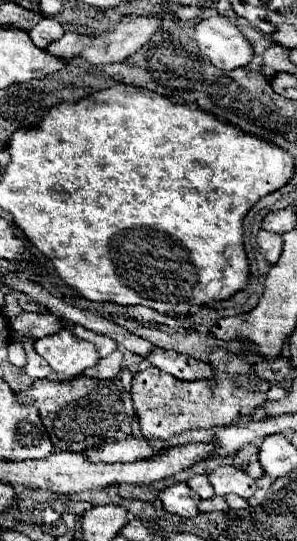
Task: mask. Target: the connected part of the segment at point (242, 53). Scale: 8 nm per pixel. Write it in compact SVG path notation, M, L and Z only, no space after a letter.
M212 16L208 20L198 22L194 28L194 36L198 48L220 70L242 68L254 56L250 40L228 18Z

